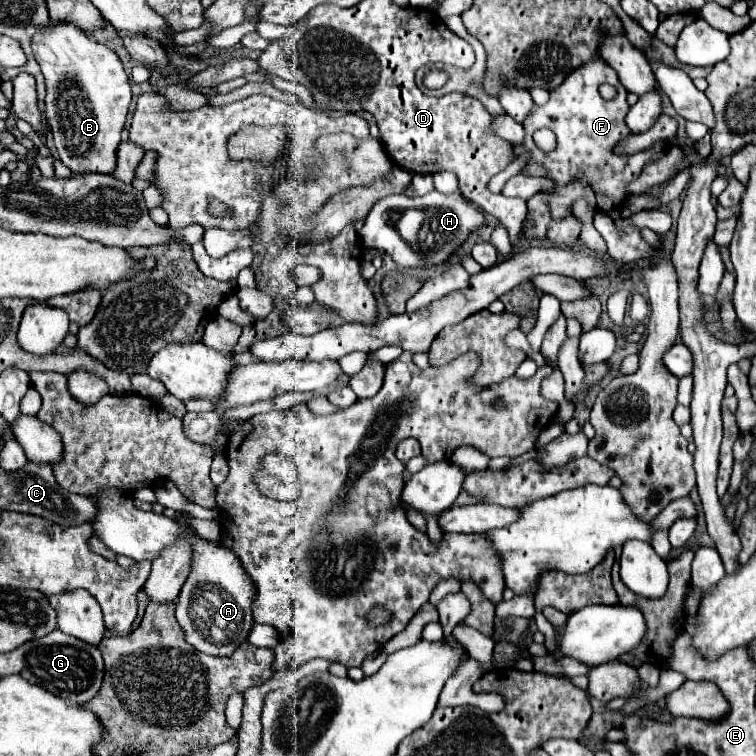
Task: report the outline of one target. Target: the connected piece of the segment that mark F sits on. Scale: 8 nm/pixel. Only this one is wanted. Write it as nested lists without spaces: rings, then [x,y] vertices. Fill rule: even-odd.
[[[603,62],[603,64],[587,64],[587,68],[579,68],[579,72],[571,72],[571,80],[565,80],[559,88],[551,90],[549,102],[545,106],[535,106],[535,112],[531,112],[531,118],[523,122],[523,128],[527,132],[527,142],[513,146],[515,158],[523,150],[531,150],[531,160],[547,166],[553,178],[553,188],[547,194],[551,196],[549,204],[555,218],[563,218],[571,214],[571,204],[577,198],[587,198],[587,202],[597,212],[617,208],[627,196],[625,184],[641,172],[645,162],[651,162],[663,156],[665,142],[657,142],[651,150],[637,152],[633,156],[613,154],[613,146],[619,140],[629,136],[625,126],[627,110],[629,110],[627,92],[619,84],[615,70],[607,62]],[[605,82],[617,90],[617,96],[613,100],[605,100],[599,94],[599,86]],[[539,128],[549,128],[555,132],[557,136],[555,150],[543,152],[533,142],[533,134]]]

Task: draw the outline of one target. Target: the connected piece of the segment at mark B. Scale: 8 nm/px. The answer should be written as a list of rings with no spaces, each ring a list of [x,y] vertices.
[[[53,20],[47,26],[37,26],[37,32],[33,34],[31,40],[31,48],[45,76],[45,86],[47,86],[45,114],[51,126],[59,160],[67,168],[71,168],[73,174],[79,172],[111,174],[115,170],[115,148],[119,146],[121,128],[125,124],[125,116],[131,104],[131,86],[119,56],[101,42],[97,42],[93,36],[89,36],[77,24],[53,22]]]

